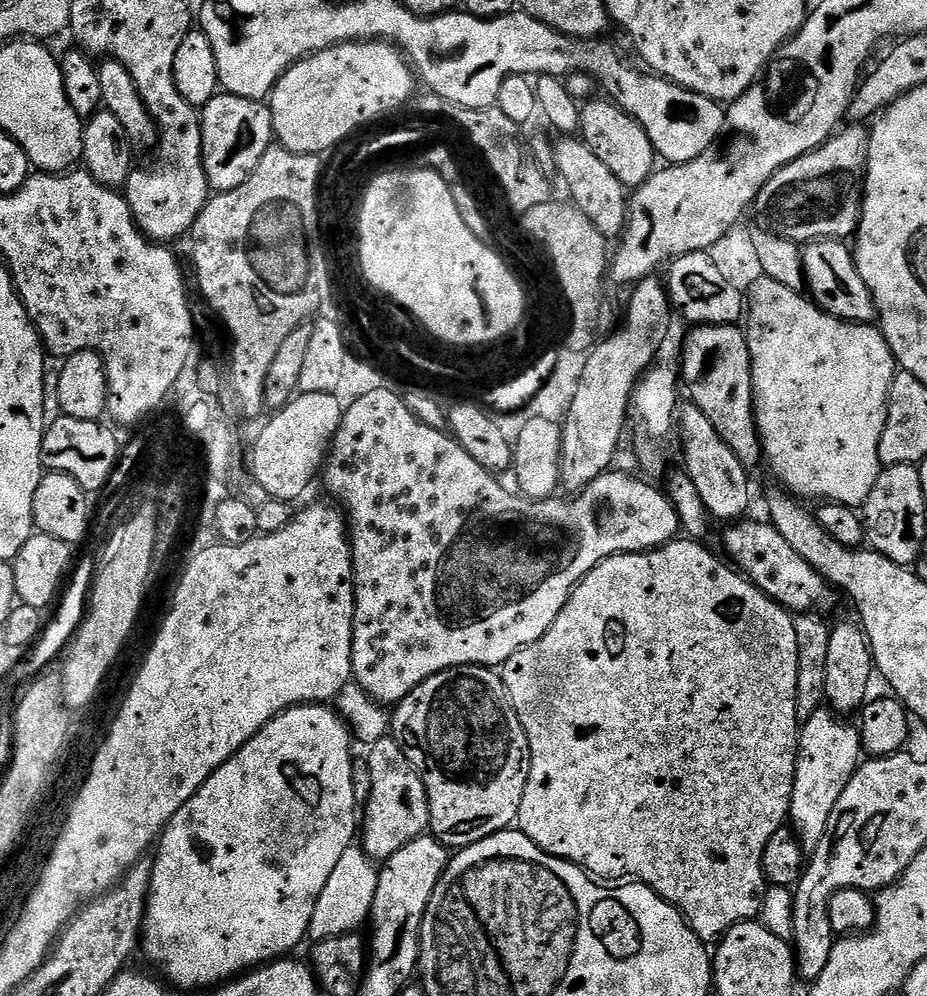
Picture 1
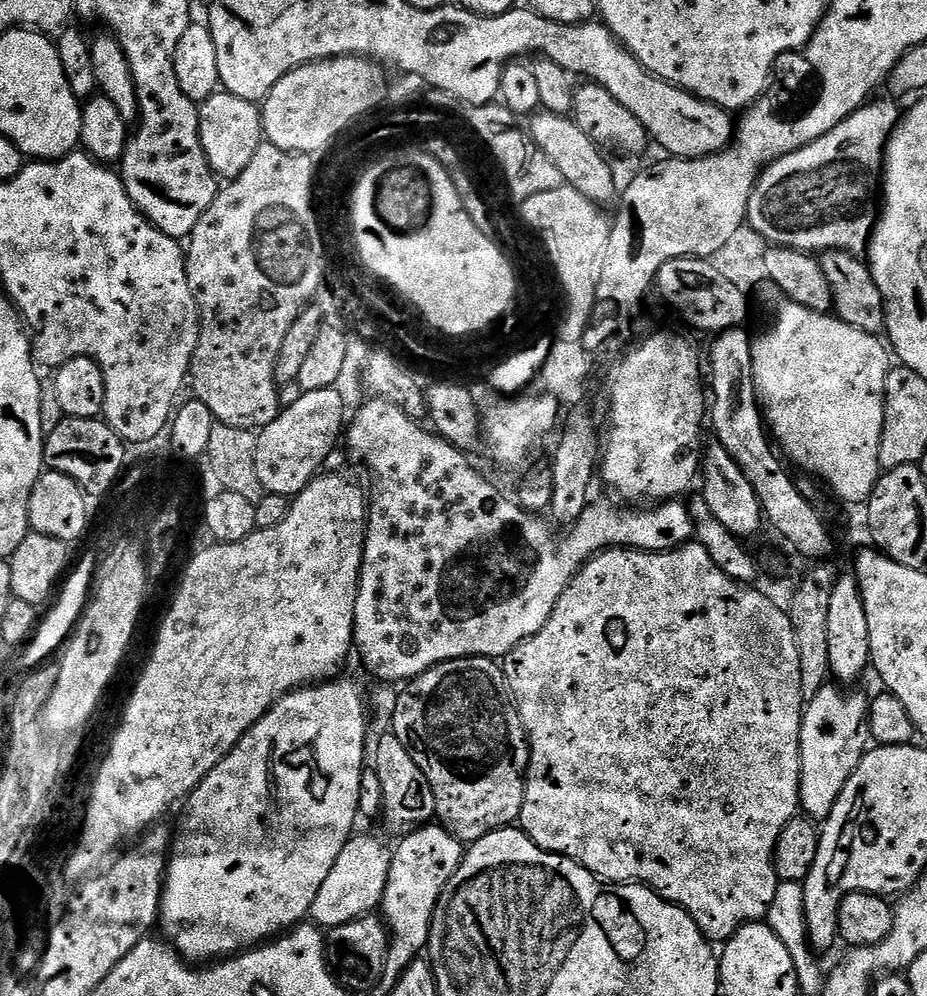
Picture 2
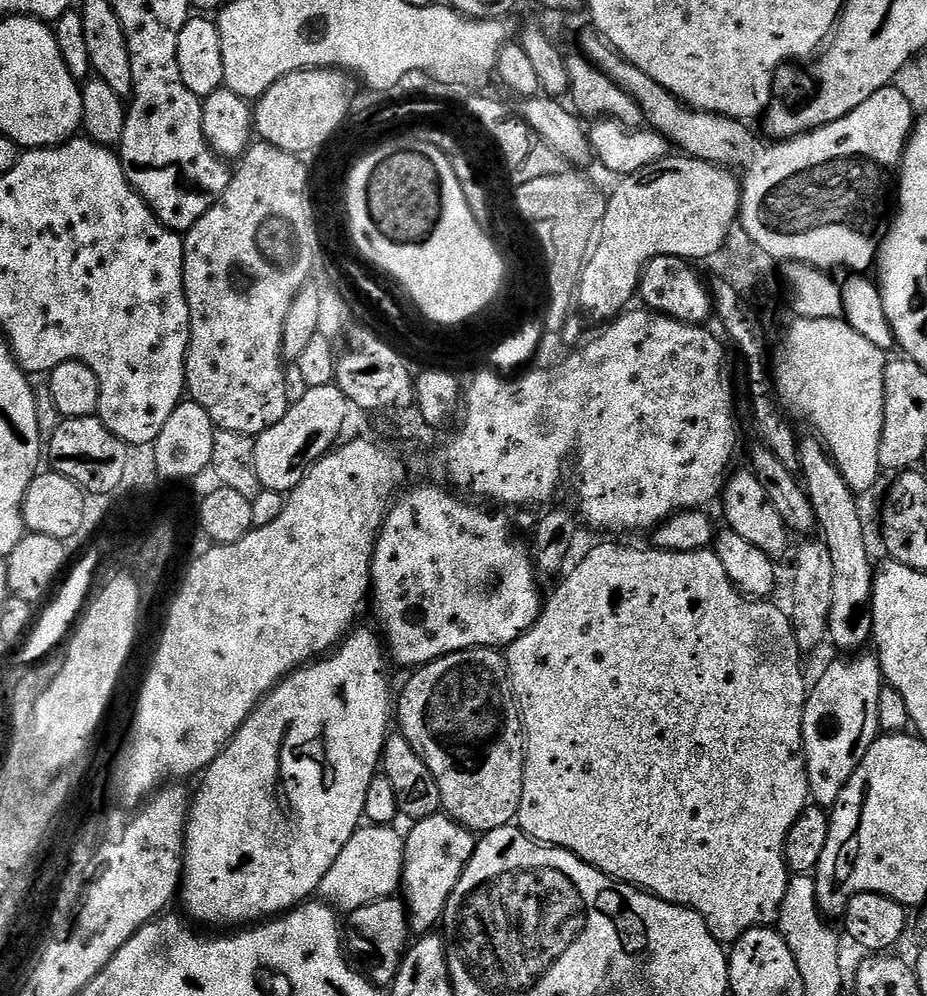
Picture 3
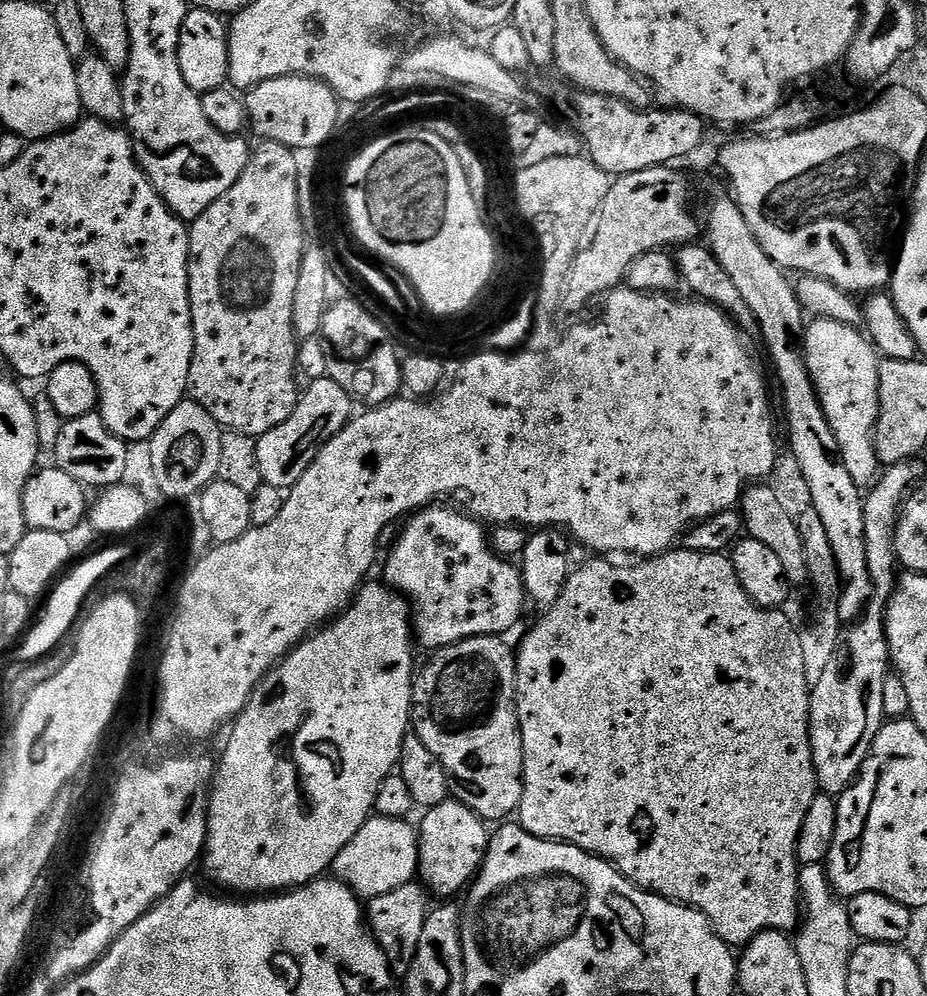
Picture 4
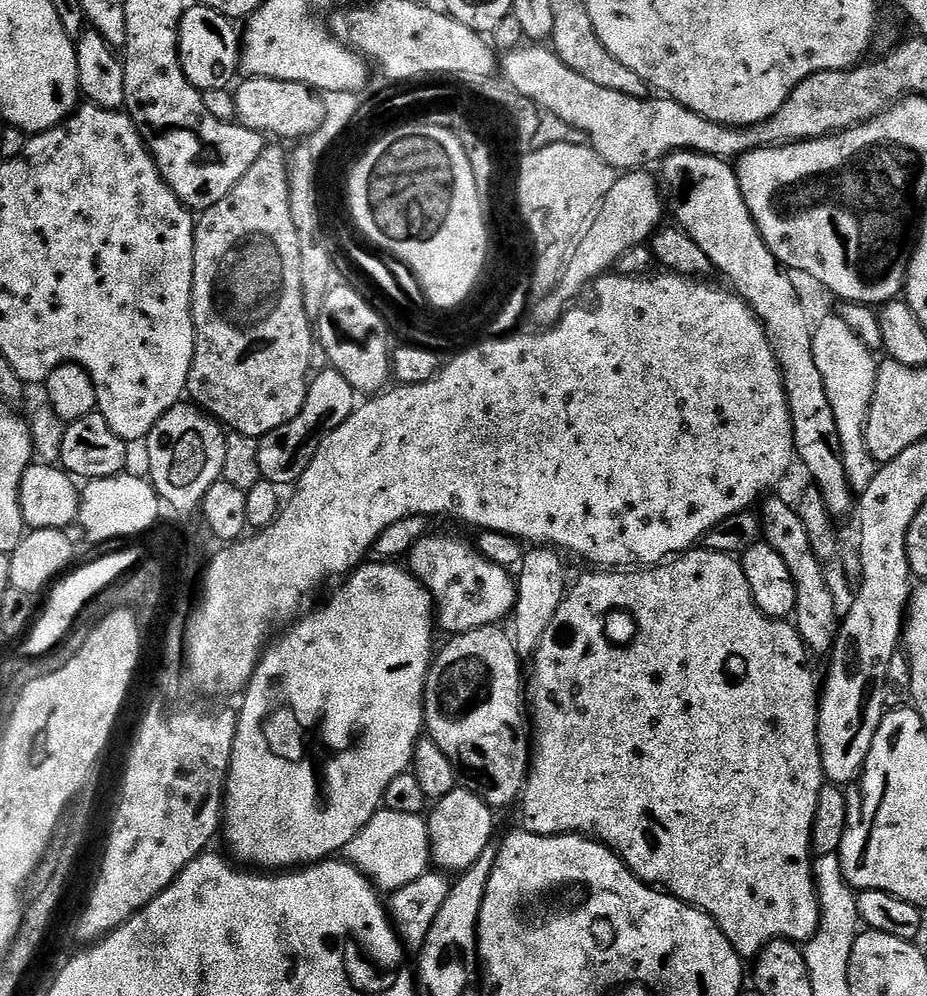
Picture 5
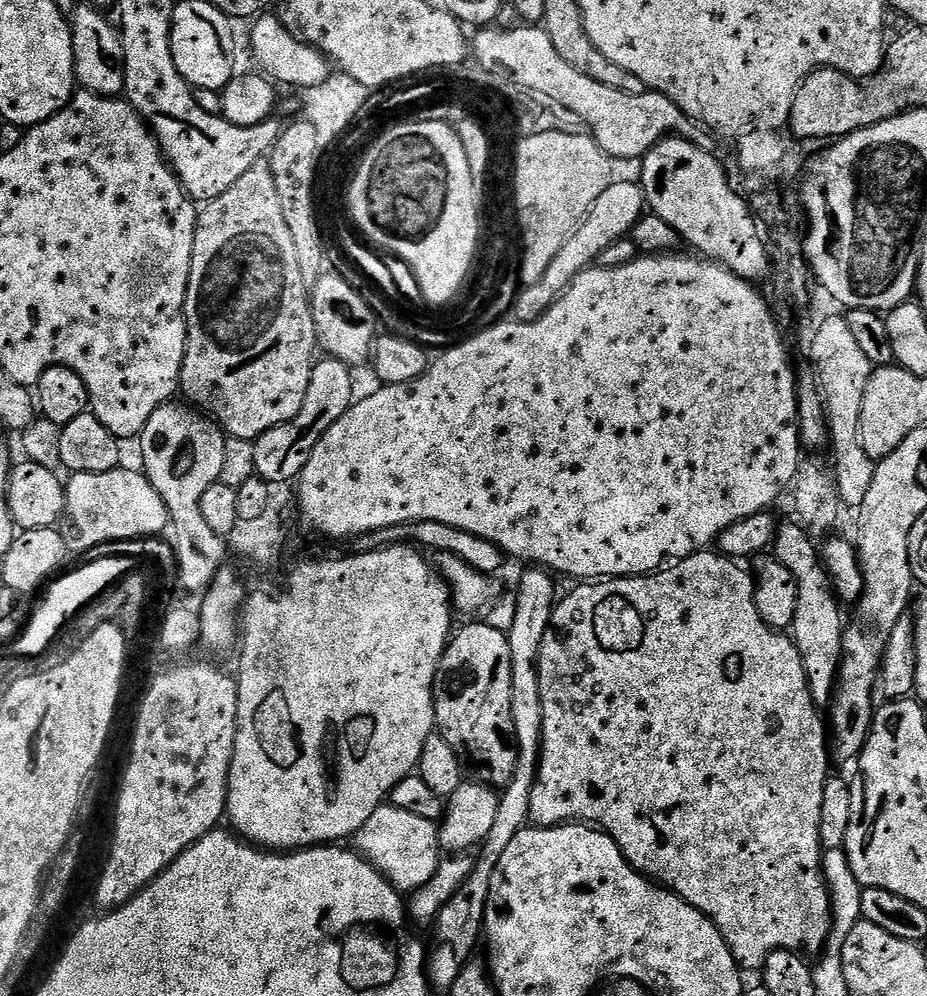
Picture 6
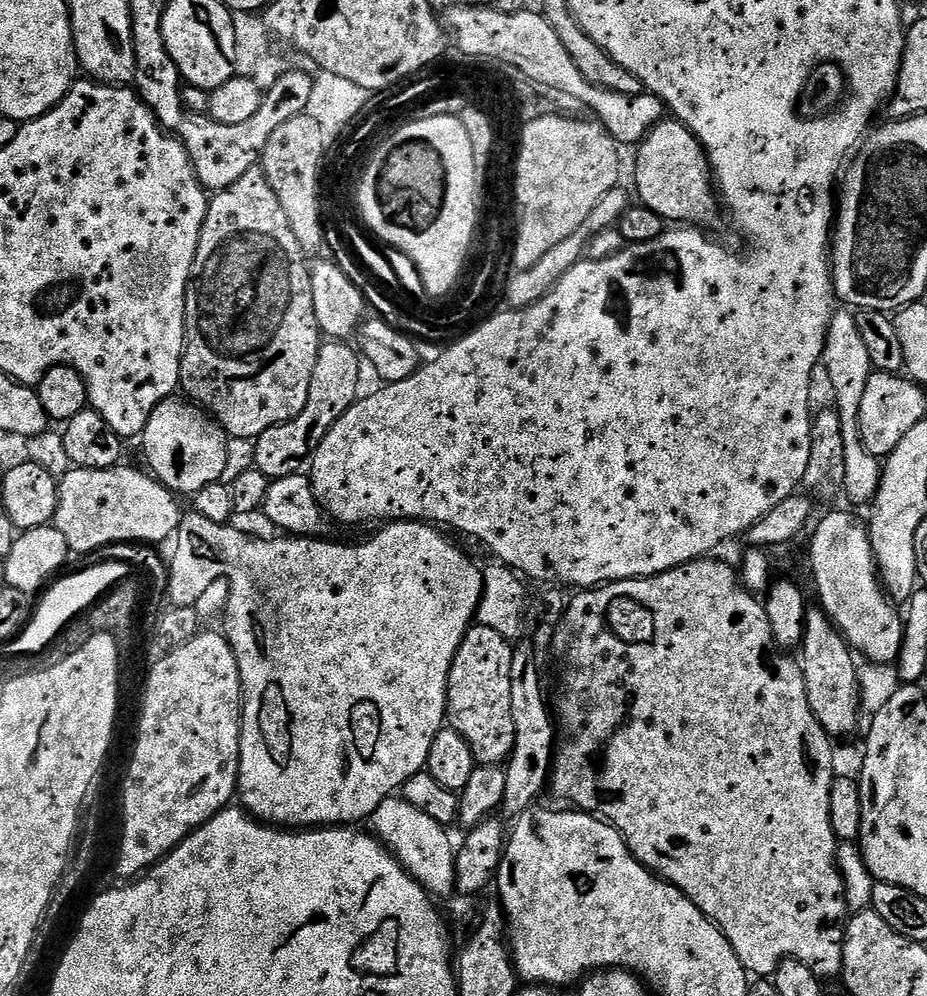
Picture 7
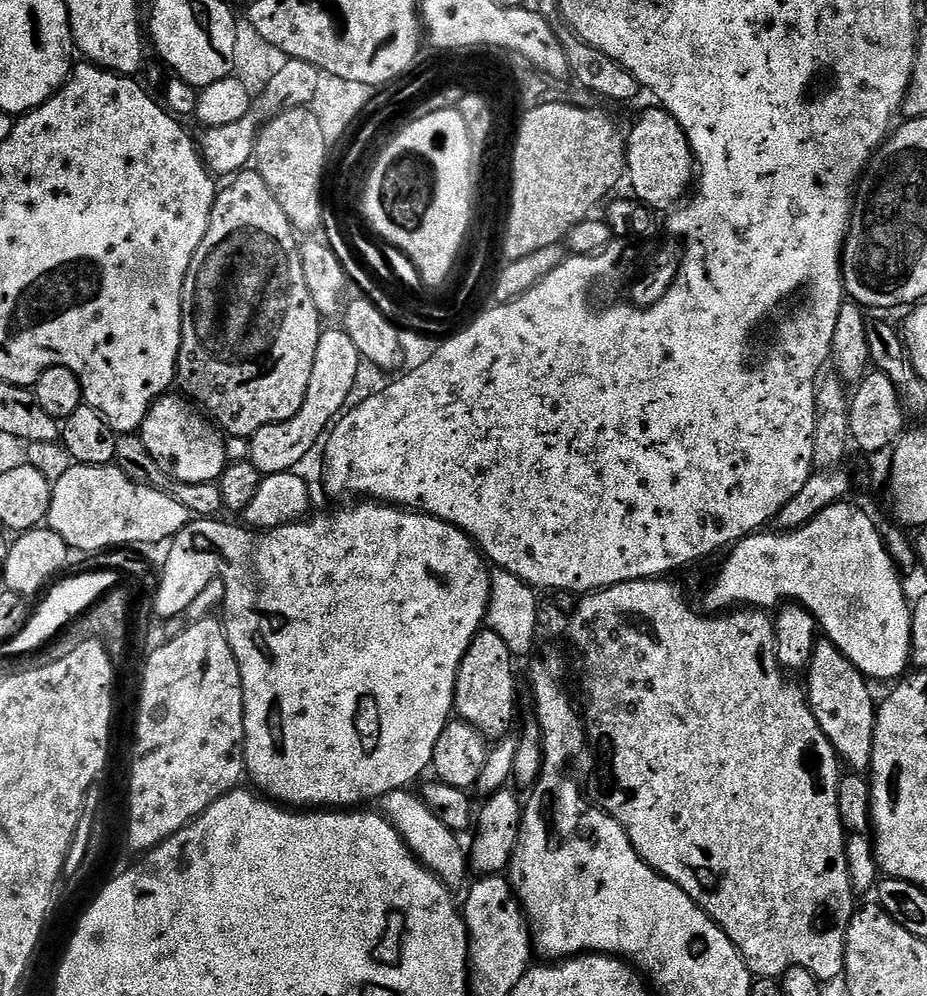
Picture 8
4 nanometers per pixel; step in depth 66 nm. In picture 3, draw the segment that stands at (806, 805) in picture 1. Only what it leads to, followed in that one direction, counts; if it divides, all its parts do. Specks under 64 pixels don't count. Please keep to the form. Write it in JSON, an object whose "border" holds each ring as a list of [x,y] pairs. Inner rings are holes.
{"border":[[[864,654],[834,661],[817,678],[816,685],[814,683],[811,685],[808,701],[804,707],[804,757],[808,763],[808,790],[811,799],[825,810],[831,809],[838,802],[846,782],[850,782],[854,770],[858,770],[866,750],[870,750],[877,736],[881,735],[878,704],[886,681],[882,675],[879,659],[875,655],[860,655]]]}

